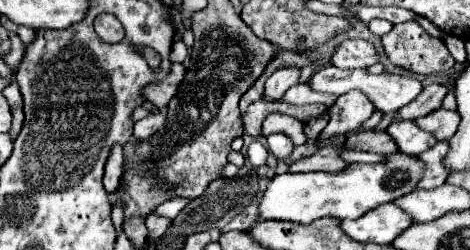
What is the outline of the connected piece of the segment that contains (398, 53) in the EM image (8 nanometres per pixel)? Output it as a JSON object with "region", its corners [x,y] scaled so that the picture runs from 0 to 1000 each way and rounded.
{"region":[[[885,84],[847,92],[830,132],[813,148],[817,204],[838,260],[851,260],[877,292],[928,292],[966,268],[966,228],[940,172],[911,140]]]}

